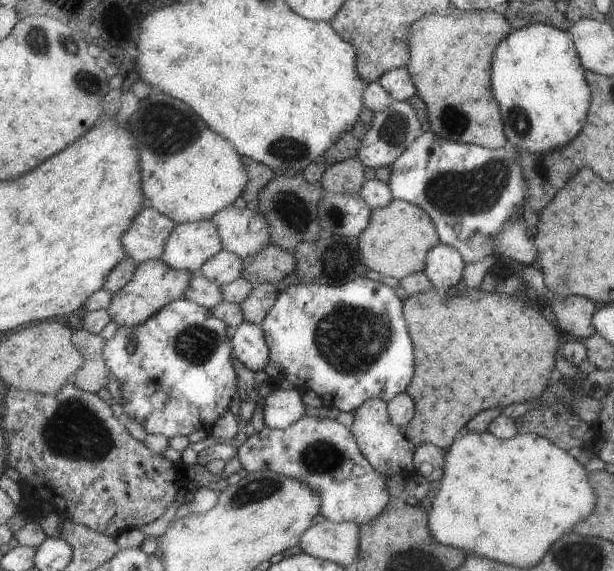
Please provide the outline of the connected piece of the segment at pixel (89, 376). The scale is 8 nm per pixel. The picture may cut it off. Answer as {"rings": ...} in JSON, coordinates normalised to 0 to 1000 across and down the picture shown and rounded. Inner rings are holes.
{"rings":[[[137,573],[121,578],[119,595],[124,608],[135,616],[137,639],[117,657],[116,669],[124,678],[151,690],[160,688],[166,678],[173,681],[174,667],[182,662],[181,643],[174,637],[176,627],[171,622],[174,595],[166,587],[151,585]]]}

